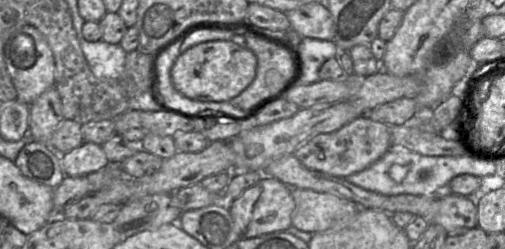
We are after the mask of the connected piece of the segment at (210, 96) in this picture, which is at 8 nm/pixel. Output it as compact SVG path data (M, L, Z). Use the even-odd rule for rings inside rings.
M232 41L199 42L180 53L171 68L174 88L189 99L206 102L230 101L254 80L257 57L248 48Z

